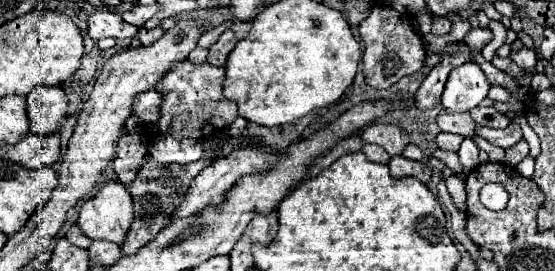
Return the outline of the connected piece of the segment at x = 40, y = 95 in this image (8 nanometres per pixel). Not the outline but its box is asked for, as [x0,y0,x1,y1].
[28,85,68,135]

